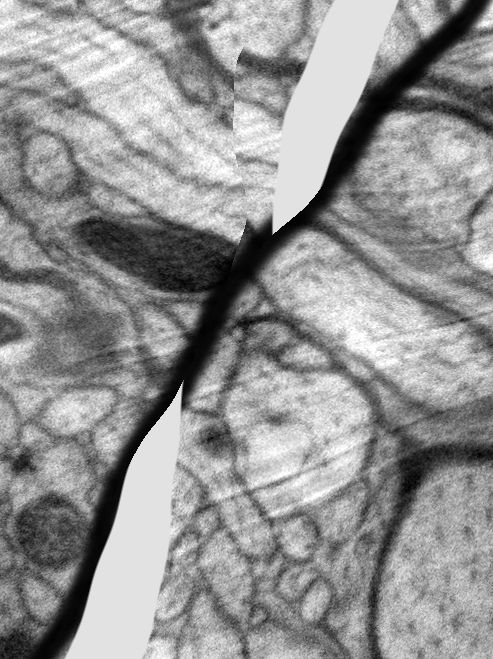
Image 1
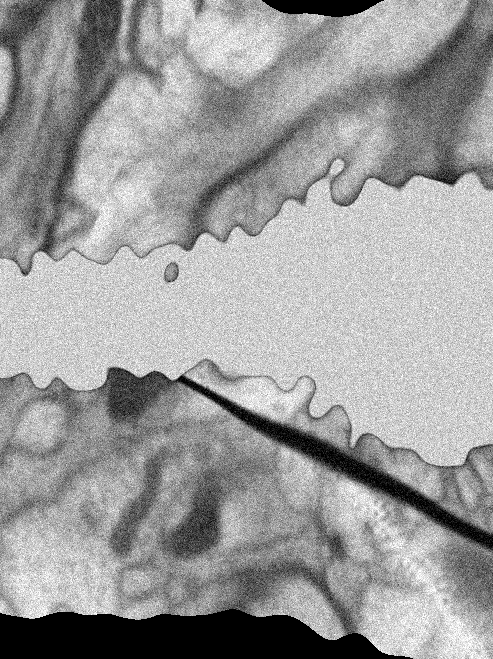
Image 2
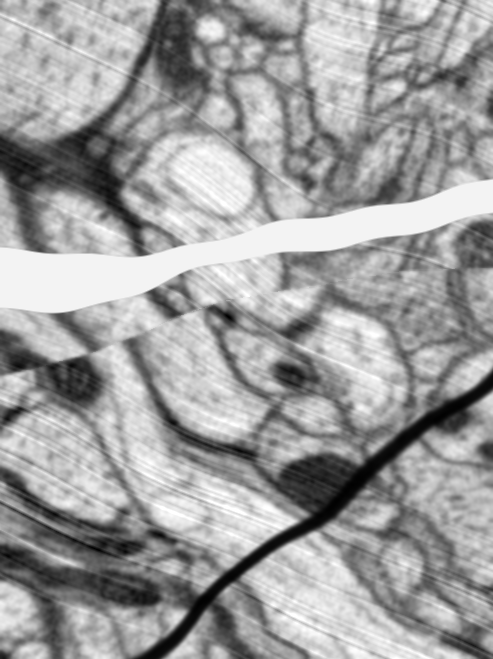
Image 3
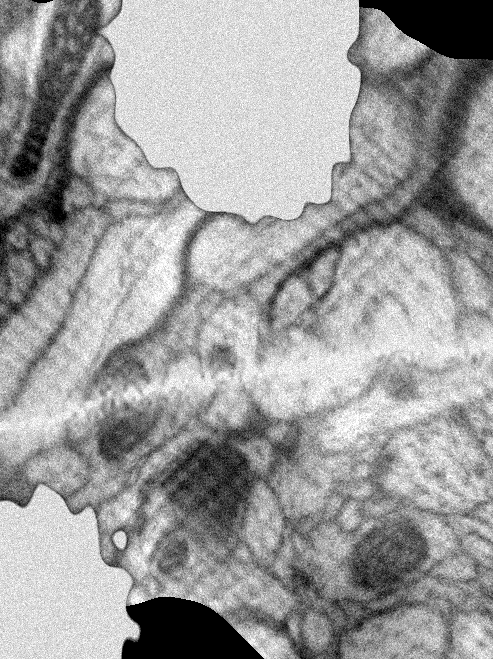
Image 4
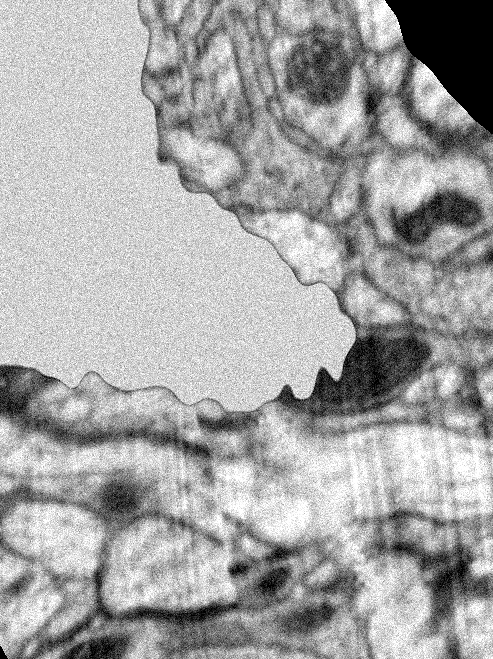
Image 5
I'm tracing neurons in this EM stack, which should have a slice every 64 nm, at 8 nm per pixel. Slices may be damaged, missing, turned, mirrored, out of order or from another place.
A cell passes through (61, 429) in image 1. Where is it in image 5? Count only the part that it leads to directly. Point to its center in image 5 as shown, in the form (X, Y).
(344, 200)

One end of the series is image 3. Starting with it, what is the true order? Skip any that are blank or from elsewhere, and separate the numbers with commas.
3, 5, 2, 1, 4

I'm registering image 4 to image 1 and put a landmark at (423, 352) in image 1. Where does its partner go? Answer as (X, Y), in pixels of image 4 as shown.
(339, 171)

